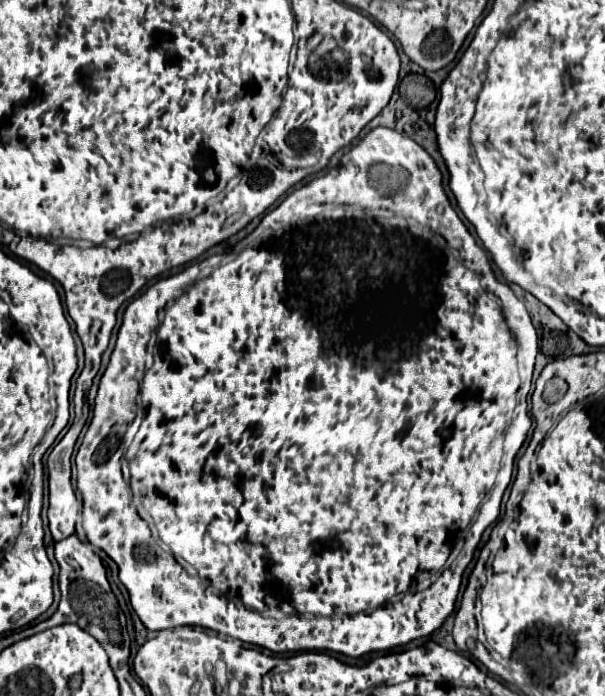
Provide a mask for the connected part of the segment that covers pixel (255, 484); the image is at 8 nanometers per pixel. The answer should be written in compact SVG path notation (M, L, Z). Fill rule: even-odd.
M375 128L371 130L365 138L361 138L361 142L357 146L353 146L343 158L341 158L341 164L333 170L329 170L325 176L321 178L315 178L311 180L309 184L305 184L303 188L291 192L275 210L267 212L263 216L263 220L259 222L259 226L247 236L247 242L243 240L241 242L241 250L237 252L237 256L227 262L227 264L221 264L217 266L209 276L203 276L197 278L199 270L205 266L203 262L199 264L193 264L189 266L187 270L179 272L179 274L173 274L173 276L167 276L167 278L161 278L159 282L155 282L151 288L147 288L145 294L141 294L139 298L135 298L127 310L125 310L125 316L123 316L123 324L119 328L119 334L117 334L117 344L115 344L115 350L111 354L111 360L109 360L109 366L105 370L105 374L101 376L101 382L99 382L99 392L97 392L97 398L95 398L95 410L93 410L93 420L89 424L89 430L83 438L83 444L79 448L75 458L75 464L77 468L77 486L83 496L83 528L86 533L87 541L97 548L101 548L117 566L119 566L119 580L123 582L123 586L127 588L129 592L129 600L131 600L131 606L135 610L135 614L141 618L141 622L145 624L145 628L150 631L161 631L168 628L176 628L180 626L199 626L202 628L209 628L209 630L215 630L219 634L225 634L225 636L231 636L231 638L237 638L237 640L243 640L247 644L257 644L261 648L267 648L271 652L305 652L305 650L329 650L329 652L341 652L345 656L353 656L353 658L359 658L363 654L369 654L369 652L377 652L377 650L391 650L395 646L403 646L403 644L409 644L411 640L417 640L417 638L423 638L423 636L429 636L431 632L435 632L437 628L443 626L443 622L447 620L447 616L453 612L455 608L455 600L457 600L457 594L459 594L459 586L461 586L461 578L463 578L463 572L467 568L467 564L471 562L471 556L473 556L473 550L477 548L479 540L481 540L485 528L495 522L499 515L499 510L502 502L502 498L505 490L509 486L512 478L512 472L514 463L516 460L517 452L521 448L521 444L525 442L525 436L529 432L529 416L527 416L527 394L531 389L532 376L535 367L536 356L539 351L538 336L535 332L535 327L532 323L531 317L525 307L523 301L518 299L513 290L504 282L499 281L494 277L494 273L490 268L490 263L487 262L488 256L483 247L479 245L477 240L469 234L469 230L465 228L465 224L461 222L461 218L457 216L457 212L453 210L447 194L445 194L445 188L443 188L443 174L441 170L437 168L435 160L411 138L391 130L391 128ZM375 164L383 164L383 184L375 184L375 180L371 178L371 168ZM169 300L175 300L171 308L167 308L167 314L163 318L161 324L157 324L157 312L161 308L167 306ZM157 330L157 348L153 352L153 357L148 357L150 353L147 352L147 342L151 338L151 332ZM141 378L145 378L145 396L143 396L143 406L145 406L145 418L141 422L141 428L135 436L135 440L129 444L127 450L121 452L121 440L123 440L123 434L127 432L127 428L133 422L137 406L137 394L139 394L139 386L141 386ZM121 460L127 462L127 468L129 468L129 484L125 482L123 478L123 470L121 470ZM485 494L491 494L489 496L489 502L483 502ZM134 496L139 496L143 508L149 512L149 517L143 520L135 506L133 506ZM477 510L481 510L481 514L477 514L477 522L473 522L473 526L469 526L471 518L475 516ZM147 521L150 524L155 524L157 530L149 530L147 528ZM469 526L469 538L465 538L465 544L461 548L461 552L457 554L457 558L447 566L447 558L453 550L453 540ZM151 534L159 534L159 540L161 544L155 544L151 542ZM175 558L183 558L187 560L187 564L191 564L195 570L197 570L197 576L189 576L183 566L175 560ZM265 612L283 612L285 616L283 618L267 618L263 616Z

